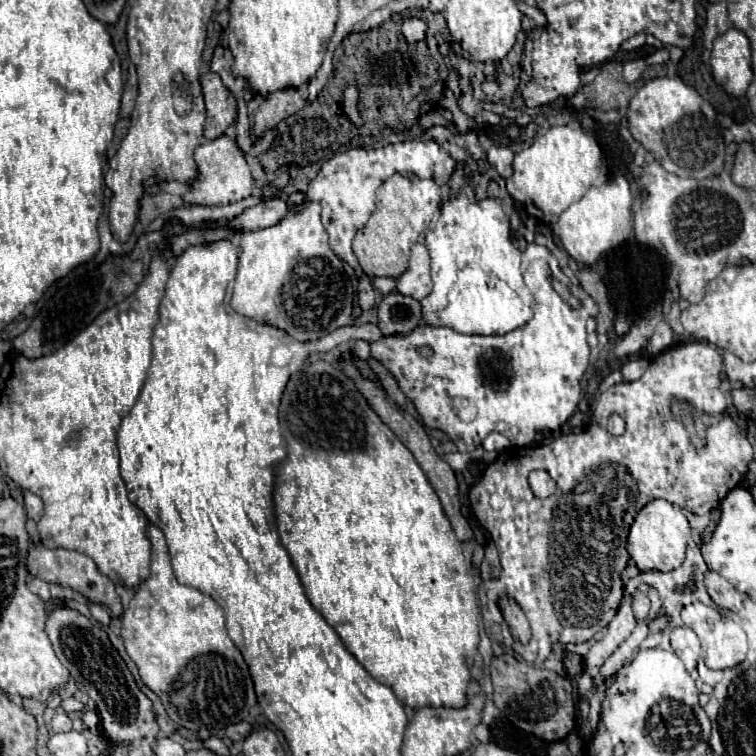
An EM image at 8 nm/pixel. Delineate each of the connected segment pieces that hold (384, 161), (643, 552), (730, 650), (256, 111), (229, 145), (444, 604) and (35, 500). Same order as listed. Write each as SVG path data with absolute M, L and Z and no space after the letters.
M412 139L397 144L387 144L381 148L365 150L365 148L349 148L345 152L329 158L317 176L309 182L305 190L305 202L321 204L321 222L329 234L331 250L355 268L359 276L363 276L361 266L351 250L351 242L357 230L361 230L369 216L375 212L375 192L377 188L391 178L395 172L403 176L417 176L419 180L433 180L439 187L448 183L453 172L459 168L445 148L434 140Z
M653 500L637 514L629 530L627 552L637 562L639 570L671 572L679 568L681 562L685 560L685 548L687 548L689 538L691 538L691 528L681 508L669 504L667 500Z
M693 602L693 604L685 606L681 616L683 616L685 626L689 626L697 634L697 638L701 640L703 658L705 658L705 664L709 668L723 670L723 668L729 668L729 666L737 666L745 660L745 656L747 656L747 636L737 622L721 616L715 608L709 608L701 602Z
M295 88L273 92L269 98L255 96L247 104L249 120L251 120L251 138L257 140L263 132L275 128L281 120L299 112L303 106L305 106L305 100L301 100Z
M219 136L215 140L209 140L195 148L195 162L199 168L199 176L189 186L183 200L191 200L191 204L197 206L219 206L219 204L231 204L239 202L253 192L253 176L249 170L249 164L245 162L243 152L239 150L237 142L229 136Z
M317 360L305 370L299 370L295 376L291 376L281 408L279 408L279 422L281 422L281 432L287 442L287 458L277 470L275 478L275 492L273 492L273 502L275 502L275 516L277 516L277 530L281 536L283 546L287 548L301 584L305 588L305 594L313 608L323 614L327 624L339 634L341 642L345 648L357 658L357 662L381 684L389 686L397 700L413 710L417 708L463 708L467 704L467 686L471 682L471 668L473 668L473 658L477 654L477 644L479 644L479 606L477 606L477 594L475 594L475 584L469 576L463 552L461 552L461 542L455 538L455 532L451 530L451 524L441 508L439 496L431 488L427 476L415 462L413 454L401 444L401 440L387 428L379 416L371 410L363 394L357 390L355 382L345 376L339 368Z
M23 492L23 496L25 496L27 516L33 518L35 522L39 522L41 516L43 516L43 502L41 502L41 498L35 496L35 494L31 494L31 492Z

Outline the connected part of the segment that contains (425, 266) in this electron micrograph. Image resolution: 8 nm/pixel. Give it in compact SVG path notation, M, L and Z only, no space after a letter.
M423 242L413 244L409 268L397 278L397 290L415 300L423 300L431 292L431 276L429 276L429 250Z

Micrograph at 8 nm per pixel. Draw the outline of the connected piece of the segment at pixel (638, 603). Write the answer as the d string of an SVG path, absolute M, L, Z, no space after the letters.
M637 590L637 592L633 594L631 608L633 608L633 614L635 614L635 618L637 618L637 620L645 618L645 616L647 616L647 612L649 612L649 598L647 598L647 594Z

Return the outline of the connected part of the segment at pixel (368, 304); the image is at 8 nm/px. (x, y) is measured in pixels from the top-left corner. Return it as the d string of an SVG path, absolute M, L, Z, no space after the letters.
M359 286L359 306L363 310L371 310L375 306L375 290L373 290L373 286Z

